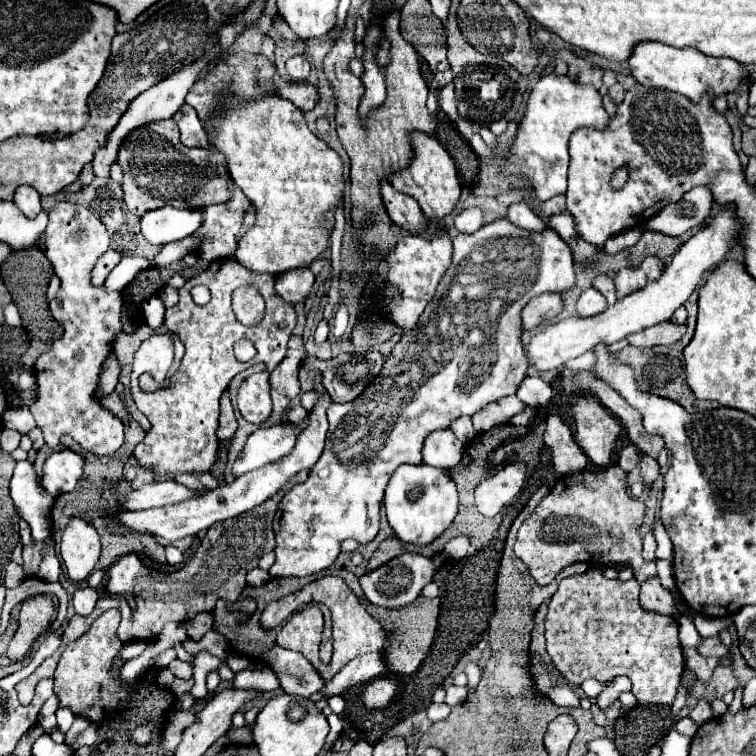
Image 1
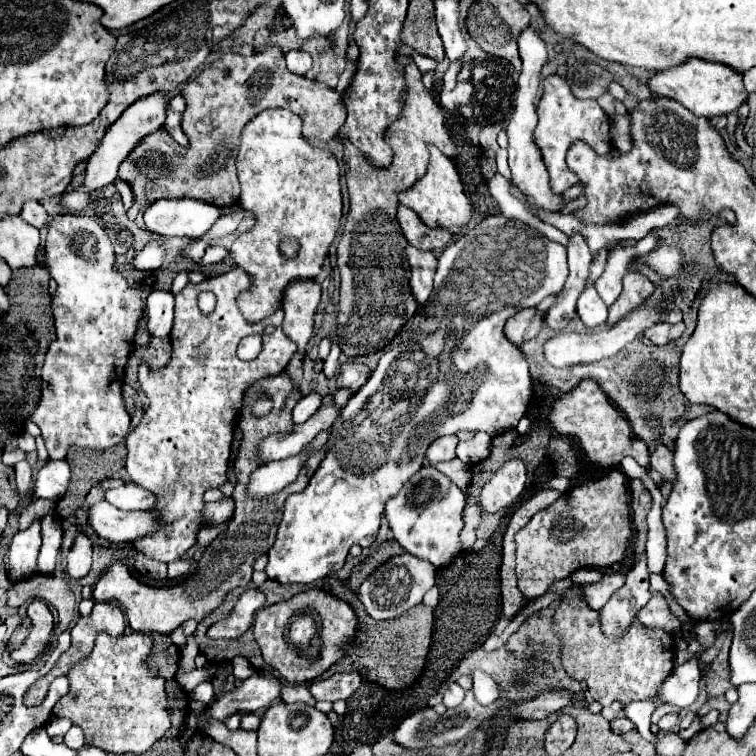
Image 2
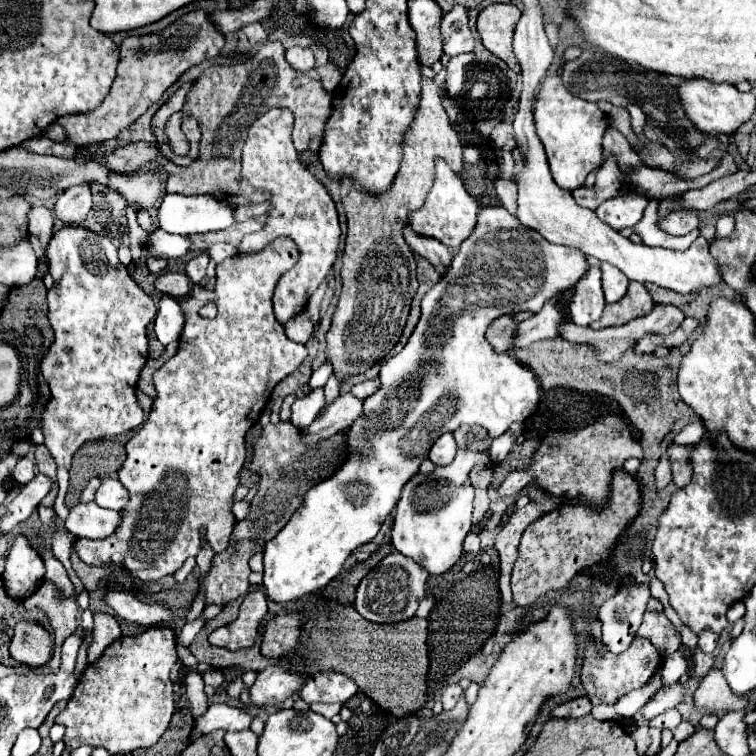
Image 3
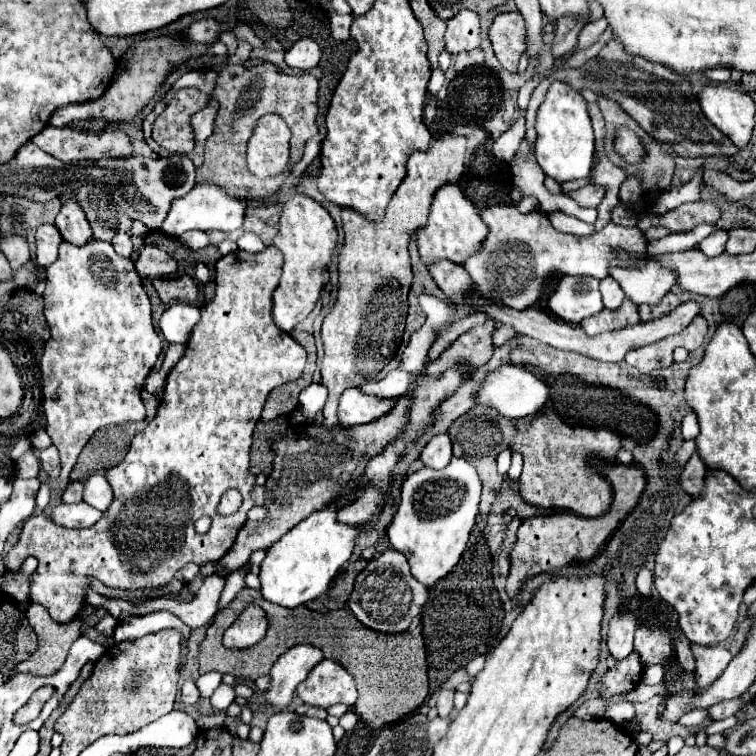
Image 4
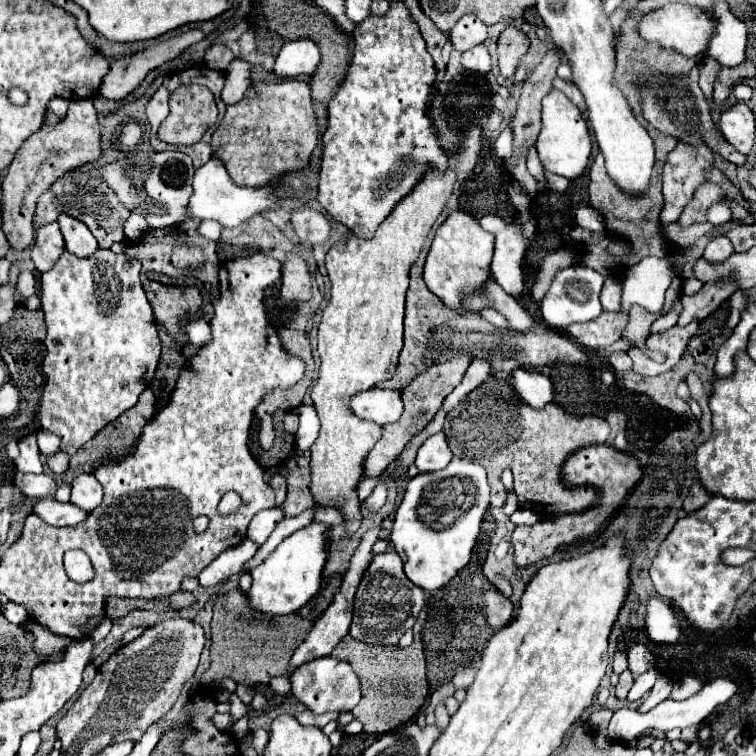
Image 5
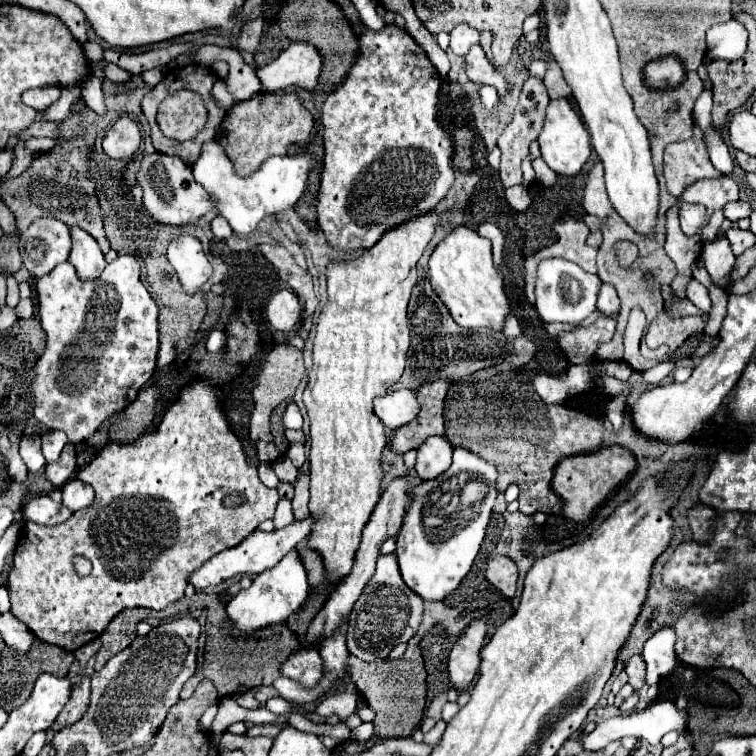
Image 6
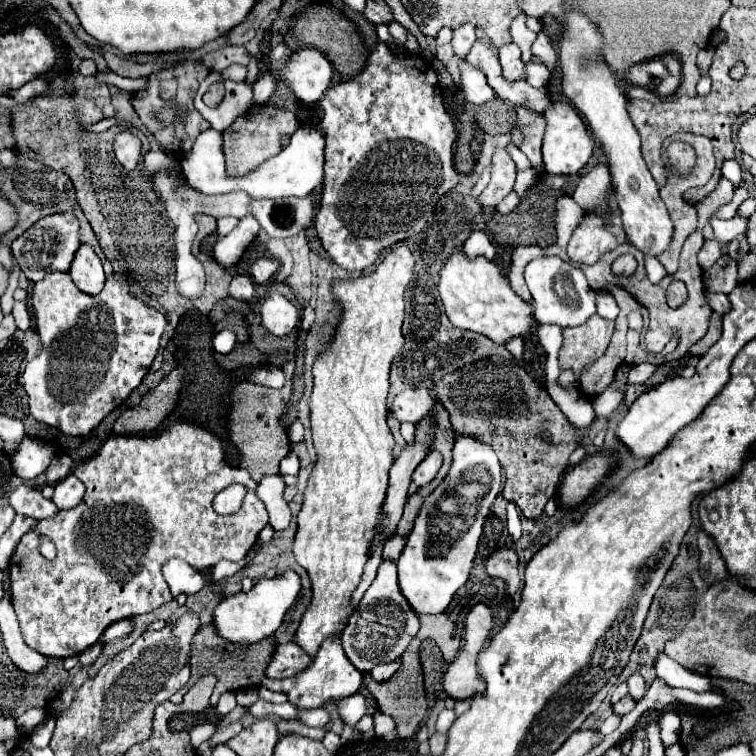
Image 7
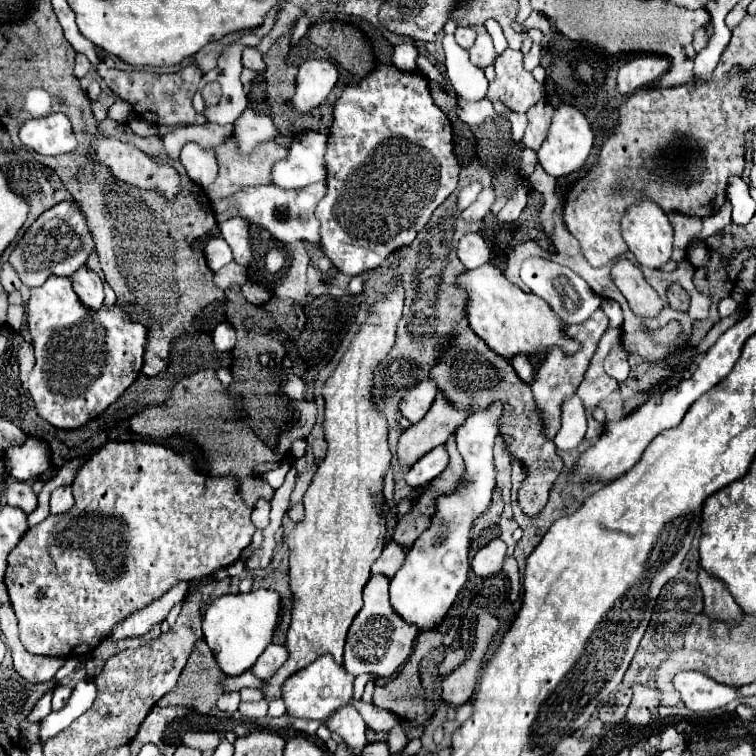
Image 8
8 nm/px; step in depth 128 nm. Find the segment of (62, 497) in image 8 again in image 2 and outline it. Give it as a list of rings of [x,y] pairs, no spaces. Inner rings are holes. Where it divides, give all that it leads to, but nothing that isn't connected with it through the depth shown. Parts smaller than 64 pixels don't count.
[[[128,482],[120,488],[106,490],[106,500],[120,510],[150,510],[158,498],[150,490]]]

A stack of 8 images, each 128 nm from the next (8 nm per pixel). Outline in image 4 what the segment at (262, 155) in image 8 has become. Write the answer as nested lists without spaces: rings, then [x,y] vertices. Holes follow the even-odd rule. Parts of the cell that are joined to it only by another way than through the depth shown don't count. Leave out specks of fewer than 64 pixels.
[[[262,62],[254,68],[234,66],[226,64],[218,72],[218,80],[214,86],[214,92],[210,94],[212,100],[218,100],[220,108],[216,112],[214,120],[214,132],[206,140],[206,154],[204,164],[196,170],[196,180],[210,180],[216,186],[220,186],[230,196],[242,198],[242,200],[254,200],[254,198],[266,198],[272,196],[282,180],[288,176],[282,174],[280,178],[270,180],[258,180],[248,174],[246,168],[246,142],[252,136],[252,130],[256,128],[256,122],[268,114],[276,112],[282,118],[286,118],[288,128],[292,130],[292,142],[290,142],[290,166],[302,158],[304,144],[310,136],[318,134],[316,116],[318,116],[318,78],[310,74],[284,74],[278,70],[272,62]]]

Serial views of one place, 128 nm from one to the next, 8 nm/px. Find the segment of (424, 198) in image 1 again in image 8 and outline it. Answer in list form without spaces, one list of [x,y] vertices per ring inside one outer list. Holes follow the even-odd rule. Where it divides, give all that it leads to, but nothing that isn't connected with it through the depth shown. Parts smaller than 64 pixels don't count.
[[[484,264],[476,270],[460,272],[456,276],[456,282],[464,290],[464,312],[470,328],[492,350],[496,350],[496,354],[510,360],[516,354],[530,356],[552,346],[560,346],[568,354],[580,348],[578,342],[564,336],[562,322],[554,316],[554,312],[542,298],[522,292],[516,284],[508,282],[496,266]]]

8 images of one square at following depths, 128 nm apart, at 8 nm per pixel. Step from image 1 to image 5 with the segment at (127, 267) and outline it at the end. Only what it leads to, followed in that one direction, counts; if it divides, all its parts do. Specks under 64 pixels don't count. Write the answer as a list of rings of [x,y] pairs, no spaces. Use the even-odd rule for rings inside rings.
[[[202,222],[198,226],[198,234],[208,238],[208,240],[218,240],[220,232],[222,232],[222,226],[218,222]]]

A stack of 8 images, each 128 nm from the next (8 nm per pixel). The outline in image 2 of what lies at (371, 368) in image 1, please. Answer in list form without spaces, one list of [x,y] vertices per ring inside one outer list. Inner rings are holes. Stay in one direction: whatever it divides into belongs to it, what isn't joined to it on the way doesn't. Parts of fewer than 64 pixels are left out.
[[[344,362],[340,364],[340,372],[336,374],[336,388],[348,388],[352,394],[364,386],[364,382],[370,378],[370,368],[360,362]]]

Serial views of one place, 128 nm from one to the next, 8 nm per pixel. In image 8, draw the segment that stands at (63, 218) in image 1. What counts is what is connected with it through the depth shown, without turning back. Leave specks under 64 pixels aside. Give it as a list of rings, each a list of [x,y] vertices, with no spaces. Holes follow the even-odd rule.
[[[50,276],[42,286],[30,288],[28,300],[28,328],[36,352],[36,366],[28,380],[28,392],[34,400],[36,412],[42,420],[60,430],[74,430],[88,424],[102,414],[124,390],[138,378],[148,342],[148,328],[140,322],[132,322],[122,306],[112,304],[92,310],[76,298],[72,284],[66,276]]]

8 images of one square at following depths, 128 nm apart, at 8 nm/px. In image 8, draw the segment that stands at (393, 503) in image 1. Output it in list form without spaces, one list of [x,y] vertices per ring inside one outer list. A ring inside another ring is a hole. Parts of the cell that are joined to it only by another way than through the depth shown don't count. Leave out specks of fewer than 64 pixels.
[[[494,402],[488,410],[468,416],[466,422],[456,430],[458,452],[464,458],[462,482],[450,494],[442,494],[440,498],[436,498],[436,512],[428,530],[422,532],[420,538],[412,544],[402,568],[390,582],[392,608],[396,608],[406,622],[420,626],[420,630],[430,630],[444,620],[446,612],[454,604],[460,588],[468,578],[470,530],[474,520],[488,510],[492,492],[496,488],[498,470],[494,464],[492,448],[498,434],[496,422],[500,414],[502,406],[500,402]]]

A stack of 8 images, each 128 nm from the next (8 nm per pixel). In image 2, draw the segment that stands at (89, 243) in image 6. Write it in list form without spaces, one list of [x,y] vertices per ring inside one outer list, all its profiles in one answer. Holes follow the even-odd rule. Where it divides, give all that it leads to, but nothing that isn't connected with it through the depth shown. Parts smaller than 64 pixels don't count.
[[[160,92],[160,94],[152,94],[152,96],[146,96],[146,98],[140,98],[132,106],[128,106],[128,110],[124,110],[124,114],[106,130],[106,134],[104,134],[102,142],[98,144],[96,152],[88,158],[84,188],[72,190],[72,192],[64,194],[64,198],[62,198],[62,204],[68,208],[68,212],[80,212],[88,204],[88,194],[92,190],[102,188],[106,184],[112,184],[116,180],[120,162],[130,154],[130,150],[136,146],[136,142],[140,142],[140,138],[144,138],[146,134],[152,134],[158,128],[162,128],[162,124],[166,120],[168,100],[170,100],[168,92]]]

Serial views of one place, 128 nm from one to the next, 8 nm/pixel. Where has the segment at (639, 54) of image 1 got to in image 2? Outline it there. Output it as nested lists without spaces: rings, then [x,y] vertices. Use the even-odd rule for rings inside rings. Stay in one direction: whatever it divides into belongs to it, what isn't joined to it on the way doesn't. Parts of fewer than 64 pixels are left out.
[[[688,58],[686,62],[652,72],[648,78],[648,88],[652,94],[660,94],[666,98],[674,98],[684,104],[692,114],[714,118],[720,114],[730,114],[732,110],[740,108],[742,102],[748,100],[748,92],[742,86],[742,74],[734,68],[718,62],[706,62],[700,58]]]

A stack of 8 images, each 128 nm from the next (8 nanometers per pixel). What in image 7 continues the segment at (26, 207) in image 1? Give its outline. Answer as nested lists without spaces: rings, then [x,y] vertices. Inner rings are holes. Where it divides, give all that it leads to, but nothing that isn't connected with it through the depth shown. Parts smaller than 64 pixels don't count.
[[[50,214],[40,218],[36,224],[32,224],[22,236],[18,236],[12,242],[12,254],[16,256],[18,264],[22,266],[22,272],[26,274],[28,280],[38,282],[50,272],[66,272],[68,266],[72,264],[74,252],[80,246],[78,238],[78,220],[72,214]]]

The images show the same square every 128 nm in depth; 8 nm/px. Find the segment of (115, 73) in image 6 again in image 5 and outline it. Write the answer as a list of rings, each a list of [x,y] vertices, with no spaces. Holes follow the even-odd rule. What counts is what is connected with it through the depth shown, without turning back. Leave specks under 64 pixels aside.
[[[192,28],[188,32],[182,32],[178,36],[172,36],[170,40],[164,40],[160,44],[148,46],[140,52],[134,54],[126,54],[120,56],[120,64],[112,64],[120,68],[120,74],[110,72],[104,78],[104,84],[100,88],[102,96],[114,102],[124,100],[144,78],[148,72],[152,72],[154,68],[162,66],[164,62],[174,60],[176,56],[180,56],[186,48],[190,48],[192,44],[204,40],[204,32],[198,28]]]

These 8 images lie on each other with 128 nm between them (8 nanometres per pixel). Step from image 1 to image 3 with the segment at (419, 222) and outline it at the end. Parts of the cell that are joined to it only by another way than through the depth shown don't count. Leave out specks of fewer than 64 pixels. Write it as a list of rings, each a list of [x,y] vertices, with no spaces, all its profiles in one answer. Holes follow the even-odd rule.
[[[404,224],[404,240],[406,244],[412,248],[412,252],[420,254],[422,258],[426,258],[428,262],[434,264],[434,268],[444,274],[444,270],[450,266],[452,262],[452,252],[448,250],[448,246],[444,246],[440,240],[436,238],[426,238],[420,236],[412,230],[410,224]]]

